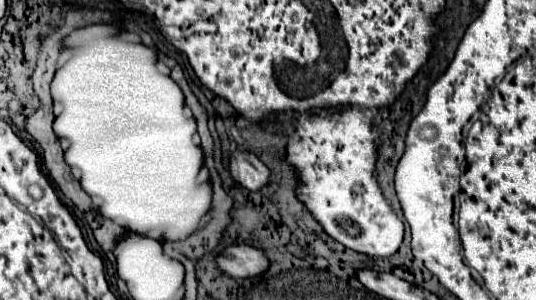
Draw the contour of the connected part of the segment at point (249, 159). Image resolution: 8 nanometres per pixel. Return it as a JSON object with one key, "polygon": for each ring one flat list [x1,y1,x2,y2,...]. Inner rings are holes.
{"polygon":[[232,152,230,176,246,190,260,190,268,182,270,170,252,152]]}

